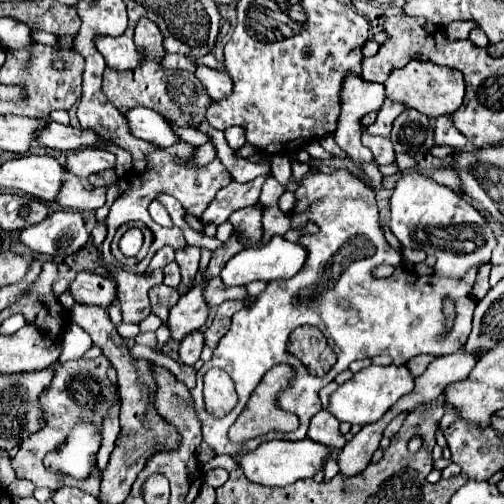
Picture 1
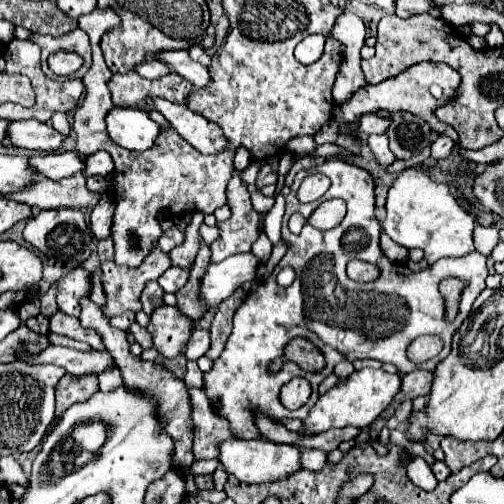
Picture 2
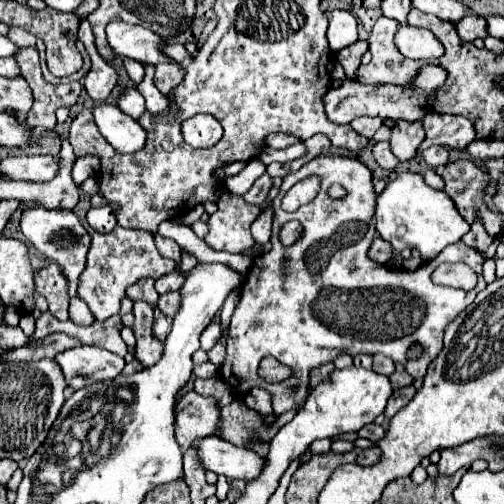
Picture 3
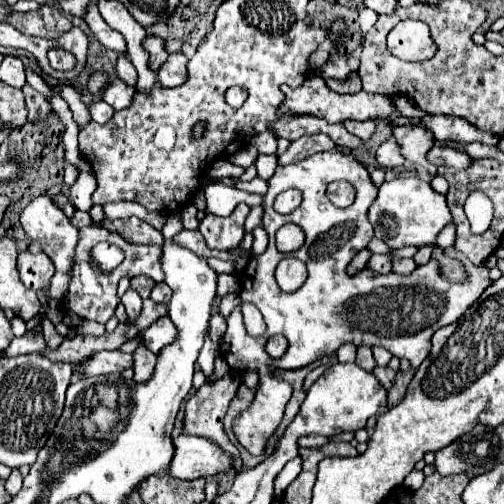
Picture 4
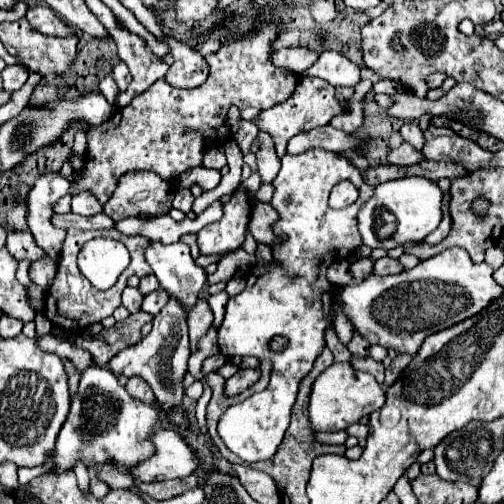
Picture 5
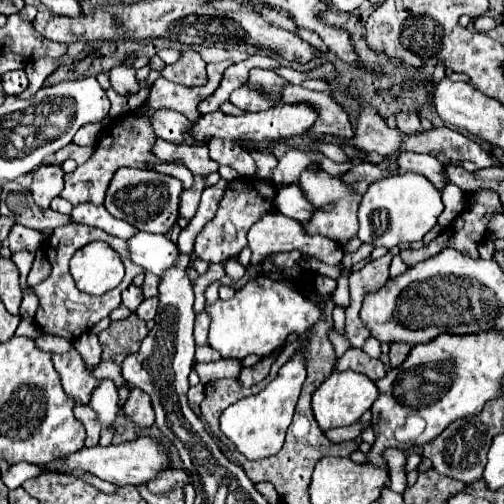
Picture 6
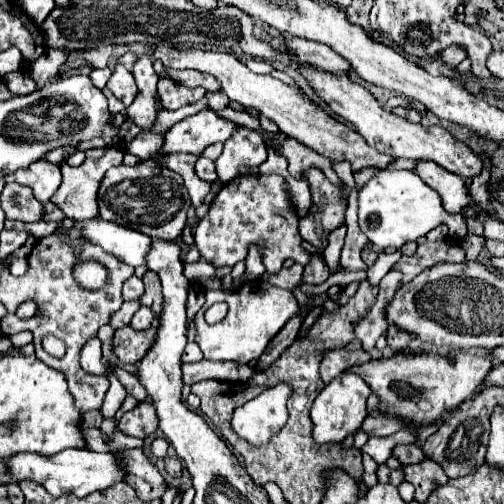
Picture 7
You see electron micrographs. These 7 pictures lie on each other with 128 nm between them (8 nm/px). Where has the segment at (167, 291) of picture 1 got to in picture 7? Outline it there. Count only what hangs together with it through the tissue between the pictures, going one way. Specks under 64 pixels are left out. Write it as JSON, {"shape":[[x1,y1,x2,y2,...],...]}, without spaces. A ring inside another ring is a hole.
{"shape":[[148,270,148,272,144,274,142,280,144,280,144,286,146,286,146,292,144,292,144,296,140,298,140,304,142,304,142,306,148,306,148,308,154,312,154,316,160,318,162,302,164,302,164,298,162,298,162,284,160,284,160,278,156,276,156,272]]}

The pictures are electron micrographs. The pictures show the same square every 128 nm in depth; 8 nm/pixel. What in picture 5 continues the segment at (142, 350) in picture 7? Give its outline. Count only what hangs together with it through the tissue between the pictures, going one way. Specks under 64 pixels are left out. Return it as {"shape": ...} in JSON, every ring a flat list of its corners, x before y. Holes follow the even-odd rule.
{"shape":[[136,312,130,314,126,320,116,322,112,328,102,330,100,334,78,334,76,336,76,346,88,350,94,356,94,362,98,366,108,366,110,358,114,358,120,350,134,346,140,342,142,326,146,322,152,322,152,316,146,312]]}

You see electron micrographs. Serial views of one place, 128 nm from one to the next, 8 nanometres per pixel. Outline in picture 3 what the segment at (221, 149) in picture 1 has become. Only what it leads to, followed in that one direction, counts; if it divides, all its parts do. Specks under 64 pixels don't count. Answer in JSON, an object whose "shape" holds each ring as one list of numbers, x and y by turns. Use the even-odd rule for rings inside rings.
{"shape":[[144,62,144,80,138,84,138,92,144,96,146,100,146,108,150,112,164,112,164,108,168,108,168,98,154,86,154,64],[196,114,182,124,182,136,192,148,210,148,216,144,216,140,220,140,222,128,216,118,208,114],[224,194,218,202,218,210,208,220,208,234,204,242,212,250,226,252,244,252,254,240,250,234,250,224,260,214,258,206,248,204,242,196]]}

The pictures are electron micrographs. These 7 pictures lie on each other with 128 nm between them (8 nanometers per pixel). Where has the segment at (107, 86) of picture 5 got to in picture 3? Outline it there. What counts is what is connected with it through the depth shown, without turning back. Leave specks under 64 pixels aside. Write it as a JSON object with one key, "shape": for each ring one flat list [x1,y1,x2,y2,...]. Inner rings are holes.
{"shape":[[126,88,126,90,122,90,120,96,118,96,118,100,116,100,116,106,118,106,124,114,128,114,128,116,132,116,132,118,140,116,140,112,146,110,144,98,140,96,140,92,138,92,136,88]]}

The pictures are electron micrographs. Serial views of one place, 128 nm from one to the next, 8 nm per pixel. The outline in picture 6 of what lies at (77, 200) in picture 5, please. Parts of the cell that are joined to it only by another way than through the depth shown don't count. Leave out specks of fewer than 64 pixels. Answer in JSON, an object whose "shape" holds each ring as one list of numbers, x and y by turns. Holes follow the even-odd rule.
{"shape":[[78,204,78,206,70,212,70,220,72,220,72,222,78,222,78,224,102,228,104,232,108,232,108,234,112,234,112,236,118,236,118,238,124,238,124,240,126,240,126,236,136,234,136,228,124,224,122,220,112,218,112,216,104,210,104,206]]}

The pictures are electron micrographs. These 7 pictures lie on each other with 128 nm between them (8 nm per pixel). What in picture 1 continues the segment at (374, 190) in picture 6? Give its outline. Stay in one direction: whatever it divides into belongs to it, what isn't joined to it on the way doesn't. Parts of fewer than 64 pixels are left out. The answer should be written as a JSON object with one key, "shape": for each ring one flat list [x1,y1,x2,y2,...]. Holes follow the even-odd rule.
{"shape":[[420,172,402,174,390,196,390,212,392,212,390,218,392,234,406,248,420,248,426,254,436,256,434,264,436,274,462,276,472,264,490,262,492,248,496,246,496,236,484,224,484,214,476,210,460,194,456,194,446,186,436,184,432,178]]}

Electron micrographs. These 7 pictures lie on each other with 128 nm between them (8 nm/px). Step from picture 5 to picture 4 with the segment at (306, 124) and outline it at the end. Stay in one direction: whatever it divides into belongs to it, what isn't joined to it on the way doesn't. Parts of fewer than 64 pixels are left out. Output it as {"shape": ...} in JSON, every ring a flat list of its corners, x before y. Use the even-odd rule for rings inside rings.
{"shape":[[310,74,302,86,298,88,286,88,286,98,280,104,278,114,292,114,292,116,316,116,316,118,324,118,324,120,368,120,368,118,388,118,390,114,394,114,394,104,388,96,380,96,380,94,370,94,370,92,356,92,356,94,338,94,334,90,330,90,326,86,326,80],[274,154,274,156,260,156,260,158,256,160,256,168,258,168,258,176,260,176,260,178,268,180,268,178,272,176,272,172,274,172,276,166,278,166,276,158,278,158,278,156]]}

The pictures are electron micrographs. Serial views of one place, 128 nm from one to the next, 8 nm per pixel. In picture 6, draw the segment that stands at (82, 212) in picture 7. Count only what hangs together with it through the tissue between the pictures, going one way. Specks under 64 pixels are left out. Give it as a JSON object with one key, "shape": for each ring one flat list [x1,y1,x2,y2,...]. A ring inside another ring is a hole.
{"shape":[[122,116,118,120,114,120,106,130,108,134,102,134,96,146,96,152,92,154,92,158,78,166,74,172,64,174,64,190,60,192,62,198,66,198,72,206,78,206,82,202,92,202,96,206,100,206,104,202,104,194,106,188,114,176,114,170,122,168,122,166,134,166,134,168,146,168,146,164,154,164,158,162,156,158,152,158,152,144,156,142,156,136,152,132,152,126,148,124,146,116]]}

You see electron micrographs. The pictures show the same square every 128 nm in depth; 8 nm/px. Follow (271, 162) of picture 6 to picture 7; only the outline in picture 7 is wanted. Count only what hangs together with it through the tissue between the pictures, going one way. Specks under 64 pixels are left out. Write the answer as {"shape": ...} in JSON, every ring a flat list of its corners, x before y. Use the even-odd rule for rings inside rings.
{"shape":[[238,128,216,158,216,174,226,184,238,176,240,166,260,166,266,160,266,144,256,130]]}

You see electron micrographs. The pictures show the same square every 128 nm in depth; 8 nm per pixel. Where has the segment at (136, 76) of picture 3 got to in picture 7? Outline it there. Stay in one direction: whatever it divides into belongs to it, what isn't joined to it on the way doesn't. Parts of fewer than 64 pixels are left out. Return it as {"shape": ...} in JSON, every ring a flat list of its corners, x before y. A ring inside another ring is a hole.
{"shape":[[118,64,118,66,114,68,114,74,112,74,112,78,108,80,106,88,108,88,118,100,122,100,126,108,132,104,132,100,134,100,136,94,138,94,138,88,136,88,136,84,134,84,134,80,132,80,132,72,128,72,128,68,122,66,122,64]]}

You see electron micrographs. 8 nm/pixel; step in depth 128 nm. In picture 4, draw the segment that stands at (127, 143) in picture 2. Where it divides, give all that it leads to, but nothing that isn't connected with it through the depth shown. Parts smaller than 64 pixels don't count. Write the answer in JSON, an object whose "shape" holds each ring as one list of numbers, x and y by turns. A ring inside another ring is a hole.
{"shape":[[96,100,90,104,90,116,98,124,106,124,112,118,112,114,114,114,114,108,110,104,106,104,104,100]]}

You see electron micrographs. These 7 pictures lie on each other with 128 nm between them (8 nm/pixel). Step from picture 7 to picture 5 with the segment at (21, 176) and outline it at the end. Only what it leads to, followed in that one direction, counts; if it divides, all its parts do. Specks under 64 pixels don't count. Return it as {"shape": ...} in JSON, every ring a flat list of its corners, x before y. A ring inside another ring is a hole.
{"shape":[[46,172,38,176,28,194,28,226,30,232,44,252,58,260,60,258,60,242,64,240,64,230,54,228,50,222,52,206,64,194,68,194,70,182,60,172]]}

